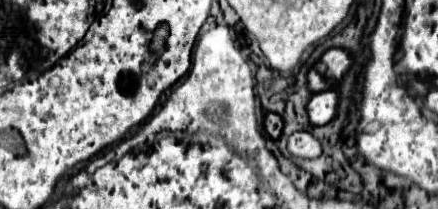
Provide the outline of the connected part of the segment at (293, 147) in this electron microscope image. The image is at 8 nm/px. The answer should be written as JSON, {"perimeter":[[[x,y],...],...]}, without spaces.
{"perimeter":[[[296,131],[288,137],[288,151],[300,159],[316,159],[322,153],[322,147],[308,131]]]}

